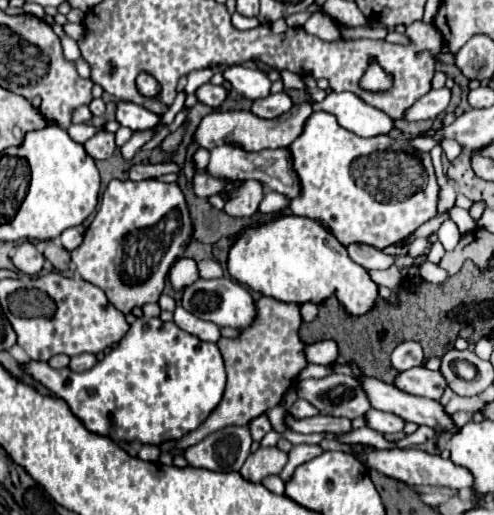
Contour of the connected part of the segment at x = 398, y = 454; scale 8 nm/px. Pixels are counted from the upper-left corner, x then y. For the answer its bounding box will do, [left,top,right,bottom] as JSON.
[353,446,473,490]

